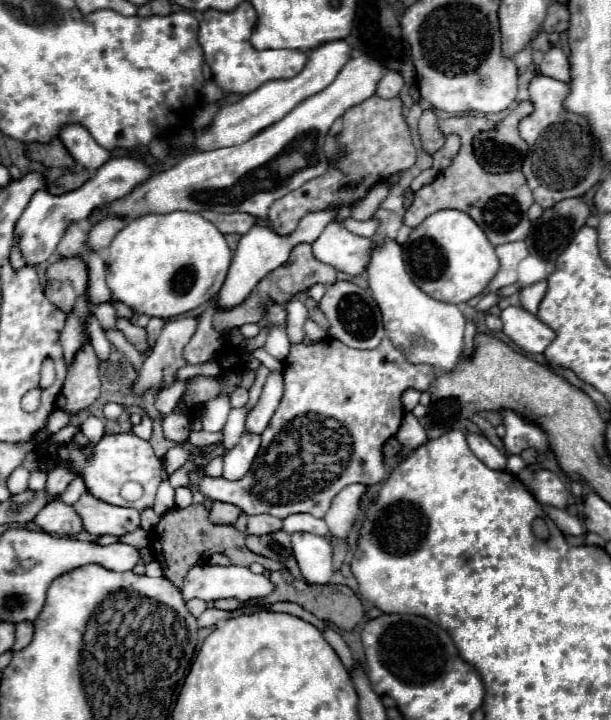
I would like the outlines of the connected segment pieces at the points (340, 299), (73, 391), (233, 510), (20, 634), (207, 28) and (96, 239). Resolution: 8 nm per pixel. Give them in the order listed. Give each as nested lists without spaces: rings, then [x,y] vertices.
[[[337,281],[331,287],[327,287],[323,299],[319,301],[319,309],[325,313],[329,321],[329,337],[345,343],[347,347],[355,349],[375,349],[385,331],[381,325],[381,311],[371,297],[371,293],[351,281]]]
[[[85,345],[73,365],[67,371],[67,379],[63,385],[63,397],[67,399],[65,411],[81,411],[99,397],[101,377],[99,377],[99,359],[91,345]]]
[[[215,501],[213,507],[211,507],[211,521],[219,523],[219,525],[233,525],[239,519],[241,513],[243,511],[237,505]]]
[[[25,621],[25,623],[17,623],[17,631],[15,631],[15,645],[13,651],[21,651],[23,647],[27,647],[33,639],[33,623]]]
[[[243,1],[231,13],[221,13],[215,9],[209,9],[203,13],[203,21],[199,29],[199,43],[203,47],[205,61],[213,71],[213,81],[227,93],[247,95],[255,91],[257,87],[261,87],[265,81],[291,79],[307,63],[307,55],[303,51],[289,51],[289,49],[257,51],[253,49],[253,45],[249,43],[249,15],[255,15],[255,9],[249,1]]]
[[[105,217],[105,219],[101,219],[97,225],[93,225],[91,229],[89,229],[89,245],[93,247],[93,249],[103,249],[103,247],[107,247],[111,241],[113,241],[113,237],[125,227],[125,219],[115,219],[115,217]]]

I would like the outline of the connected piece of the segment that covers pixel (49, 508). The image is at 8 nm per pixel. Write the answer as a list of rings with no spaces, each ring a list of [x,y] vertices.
[[[53,501],[49,505],[45,505],[37,517],[33,519],[35,525],[39,525],[45,533],[51,533],[51,535],[69,535],[69,537],[75,537],[79,533],[83,533],[83,523],[81,523],[81,517],[77,515],[77,511],[63,503],[63,501]]]

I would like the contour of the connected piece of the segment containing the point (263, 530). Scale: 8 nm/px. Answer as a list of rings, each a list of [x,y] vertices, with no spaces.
[[[251,515],[247,521],[249,535],[271,535],[273,531],[283,529],[283,519],[277,519],[273,515]]]

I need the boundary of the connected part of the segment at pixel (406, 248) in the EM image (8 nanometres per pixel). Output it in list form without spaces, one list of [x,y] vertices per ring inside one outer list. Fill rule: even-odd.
[[[443,209],[433,215],[429,215],[419,227],[413,229],[409,239],[403,245],[403,257],[407,265],[407,273],[411,275],[413,283],[421,291],[425,291],[429,297],[445,301],[445,303],[463,303],[483,293],[483,289],[489,285],[493,275],[499,271],[499,259],[495,255],[495,245],[489,243],[485,231],[477,227],[477,223],[457,209]]]

